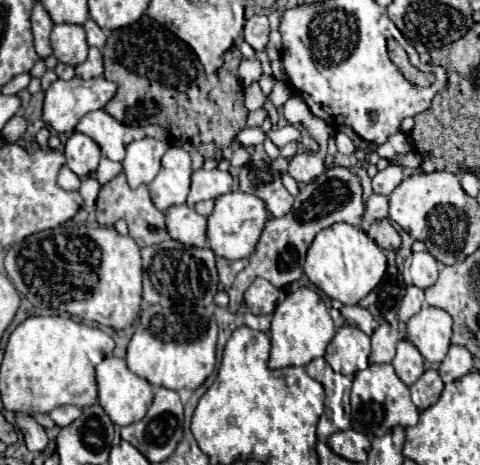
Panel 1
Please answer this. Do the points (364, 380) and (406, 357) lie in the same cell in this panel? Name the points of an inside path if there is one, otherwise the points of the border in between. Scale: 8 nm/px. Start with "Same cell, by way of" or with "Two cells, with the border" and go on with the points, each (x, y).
Two cells, with the border (392, 364), (395, 368), (395, 373), (397, 374), (397, 377), (399, 377), (399, 379), (401, 379), (401, 381), (403, 381), (405, 385), (410, 386)

